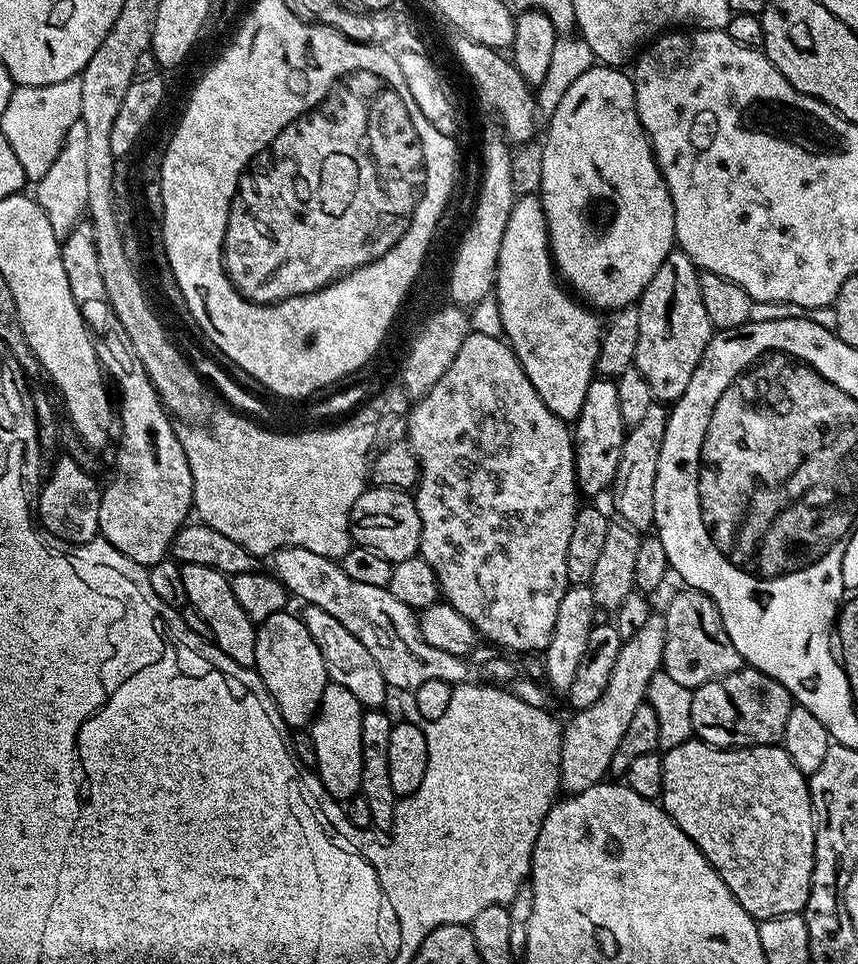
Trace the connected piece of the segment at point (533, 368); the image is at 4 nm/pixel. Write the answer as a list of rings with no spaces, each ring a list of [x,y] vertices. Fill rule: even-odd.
[[[517,195],[510,210],[506,234],[502,234],[502,250],[496,263],[494,299],[502,314],[503,339],[512,347],[522,370],[526,370],[526,378],[530,378],[534,390],[538,390],[538,398],[542,398],[542,402],[546,402],[546,406],[560,420],[575,421],[582,410],[582,398],[586,398],[586,390],[594,378],[602,320],[596,317],[599,315],[589,305],[574,298],[573,293],[558,279],[548,247],[548,227],[540,211],[539,195]]]

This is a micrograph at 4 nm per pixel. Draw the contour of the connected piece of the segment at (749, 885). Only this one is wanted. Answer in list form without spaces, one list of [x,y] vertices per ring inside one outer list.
[[[691,738],[665,751],[664,769],[662,770],[662,807],[668,817],[696,843],[700,853],[711,862],[714,870],[726,882],[726,886],[738,898],[738,902],[756,921],[769,920],[775,916],[794,916],[803,913],[810,886],[812,885],[812,871],[816,861],[816,823],[812,821],[812,799],[808,793],[808,780],[790,762],[790,754],[779,743],[754,744],[750,748],[715,748],[712,744],[706,744],[699,738]]]

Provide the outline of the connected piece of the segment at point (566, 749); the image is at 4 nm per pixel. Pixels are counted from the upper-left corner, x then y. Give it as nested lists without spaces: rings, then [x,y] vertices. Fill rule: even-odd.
[[[653,614],[650,622],[646,622],[646,626],[642,626],[634,638],[625,640],[622,650],[618,650],[618,659],[614,661],[614,670],[610,673],[610,683],[606,685],[602,698],[598,698],[594,706],[573,711],[572,721],[563,725],[561,793],[575,794],[590,790],[590,786],[601,783],[609,775],[614,750],[618,750],[618,742],[622,742],[622,734],[626,734],[634,710],[645,703],[651,678],[661,671],[664,663],[664,634],[663,615]]]

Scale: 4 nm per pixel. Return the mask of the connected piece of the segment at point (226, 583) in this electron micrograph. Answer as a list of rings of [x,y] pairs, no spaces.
[[[180,564],[182,582],[186,586],[188,604],[202,614],[206,626],[210,626],[212,643],[216,644],[226,654],[226,658],[234,658],[238,666],[255,668],[254,642],[256,641],[257,625],[242,610],[238,598],[234,598],[232,582],[224,573],[214,570],[214,566],[194,566],[193,564]]]

